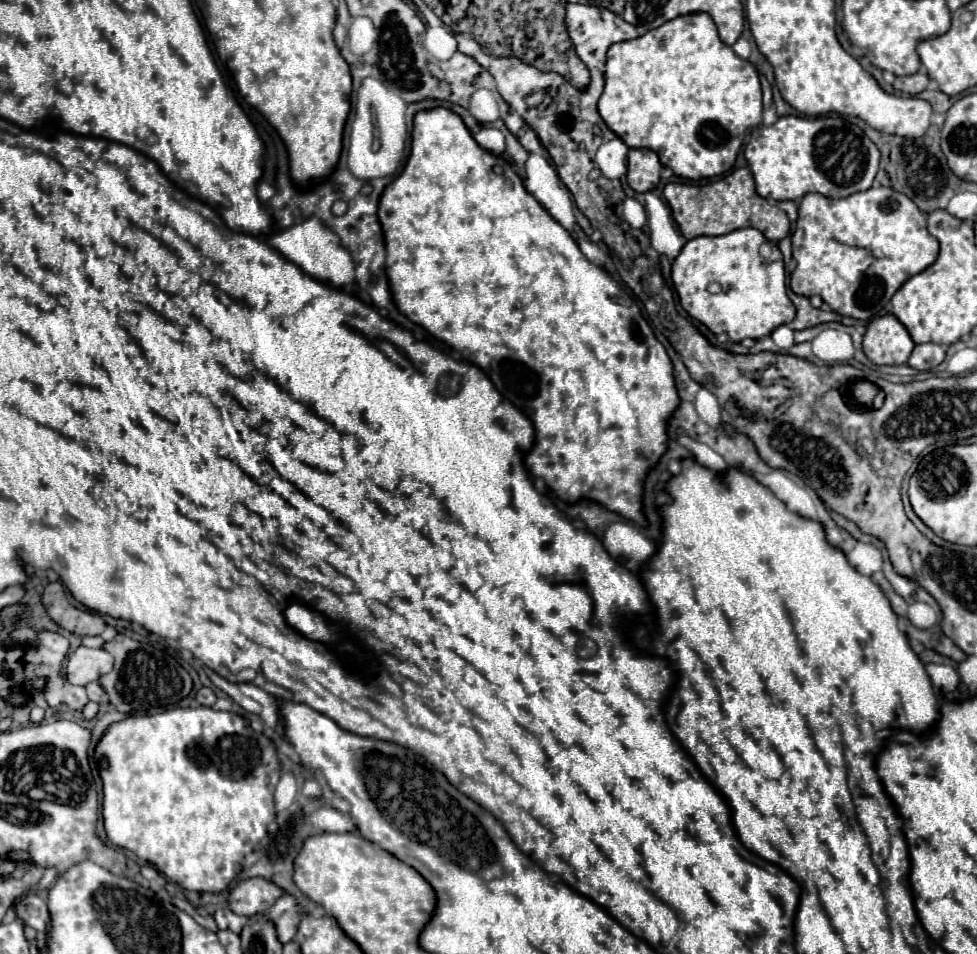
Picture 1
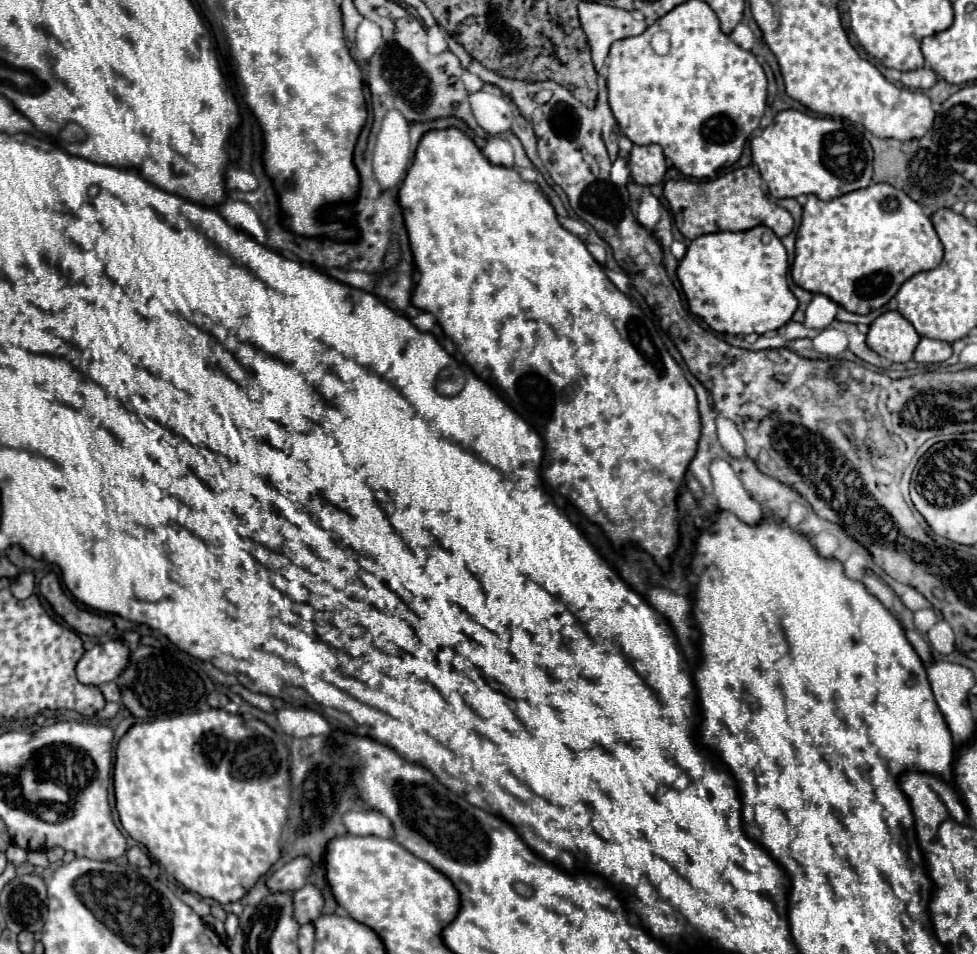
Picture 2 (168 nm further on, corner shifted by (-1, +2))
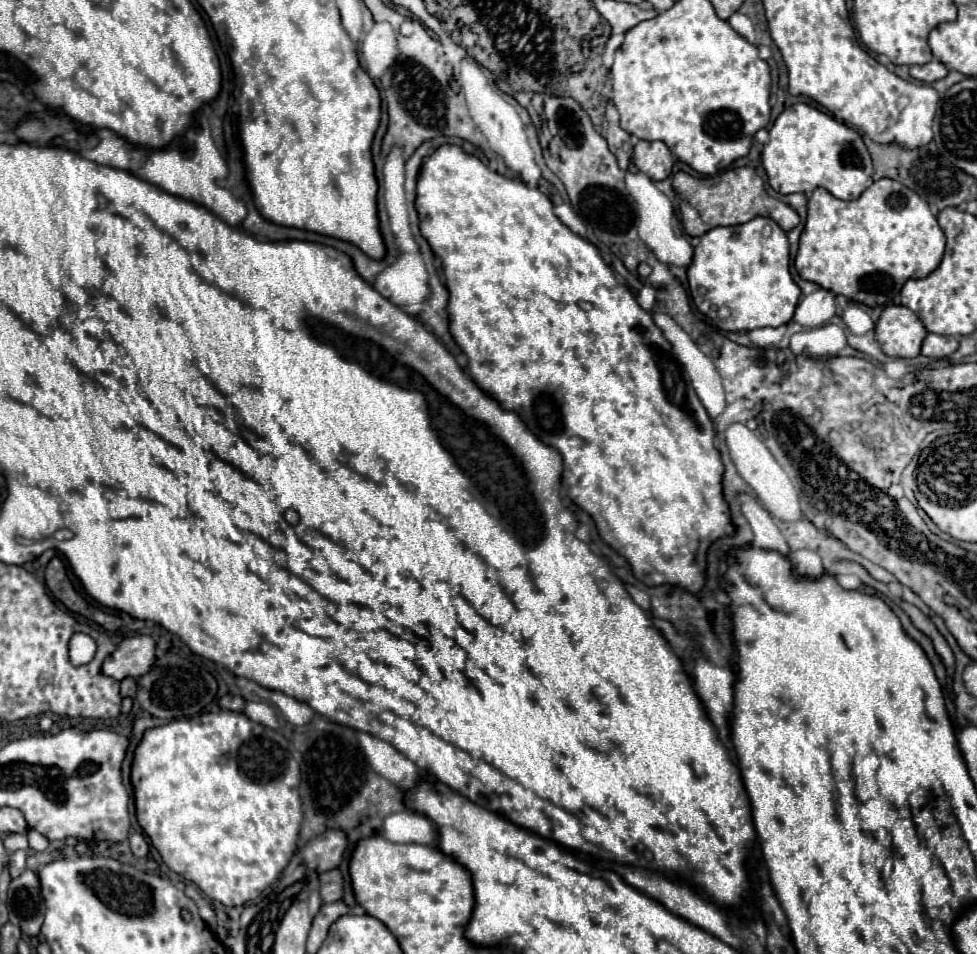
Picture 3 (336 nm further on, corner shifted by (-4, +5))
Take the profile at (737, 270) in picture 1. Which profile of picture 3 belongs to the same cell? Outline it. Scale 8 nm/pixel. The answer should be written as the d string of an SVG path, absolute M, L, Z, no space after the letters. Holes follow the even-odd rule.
M756 217L734 227L714 227L704 233L688 265L690 295L698 311L724 331L788 325L800 299L800 287L790 275L788 247L786 233L766 217ZM724 305L730 309L728 319L718 317L718 309Z

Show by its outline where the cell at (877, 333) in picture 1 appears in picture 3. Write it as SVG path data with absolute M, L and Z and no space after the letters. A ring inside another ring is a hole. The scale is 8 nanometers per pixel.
M890 305L876 323L876 341L888 357L916 357L928 331L908 307Z

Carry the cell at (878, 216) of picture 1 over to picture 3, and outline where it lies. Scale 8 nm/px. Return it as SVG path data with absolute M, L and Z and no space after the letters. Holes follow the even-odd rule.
M878 179L854 201L840 201L826 189L812 193L794 267L802 279L834 295L876 307L892 303L908 279L932 273L942 261L944 247L944 231L928 203L894 179Z

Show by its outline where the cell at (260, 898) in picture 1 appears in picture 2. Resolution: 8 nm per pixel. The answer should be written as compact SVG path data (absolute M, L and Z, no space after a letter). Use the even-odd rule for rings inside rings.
M297 856L291 862L287 862L283 868L273 872L267 878L267 886L271 892L295 892L305 886L309 874L311 874L311 858Z

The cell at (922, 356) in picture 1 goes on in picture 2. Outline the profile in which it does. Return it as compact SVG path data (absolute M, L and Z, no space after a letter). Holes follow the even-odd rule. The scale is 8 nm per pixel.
M921 338L921 342L915 348L913 358L917 362L923 362L923 364L937 364L937 362L945 362L951 354L953 354L953 350L951 350L949 342L941 342L941 340L933 340L933 338Z

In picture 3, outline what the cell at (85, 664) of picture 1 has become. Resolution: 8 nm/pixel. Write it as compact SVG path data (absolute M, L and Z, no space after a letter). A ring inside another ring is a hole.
M134 635L120 641L116 651L102 663L102 673L122 681L124 677L140 677L154 663L154 639L150 635Z

